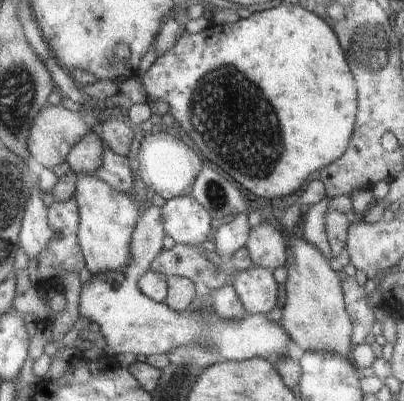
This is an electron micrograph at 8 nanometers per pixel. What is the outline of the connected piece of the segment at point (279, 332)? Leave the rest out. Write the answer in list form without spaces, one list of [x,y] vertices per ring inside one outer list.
[[[145,202],[144,212],[138,219],[137,227],[133,231],[133,239],[130,245],[130,262],[125,269],[106,271],[105,274],[95,274],[82,286],[79,298],[79,315],[93,323],[97,323],[100,332],[103,333],[107,345],[117,353],[135,353],[146,356],[155,354],[168,354],[176,347],[199,342],[207,344],[221,360],[242,362],[251,358],[274,357],[279,352],[286,352],[293,347],[293,341],[279,323],[271,322],[265,314],[246,313],[240,320],[224,320],[213,309],[199,312],[189,308],[185,313],[179,313],[171,309],[165,302],[158,302],[147,297],[137,285],[138,279],[151,267],[151,262],[163,251],[163,237],[166,236],[162,225],[162,213],[160,208]]]

